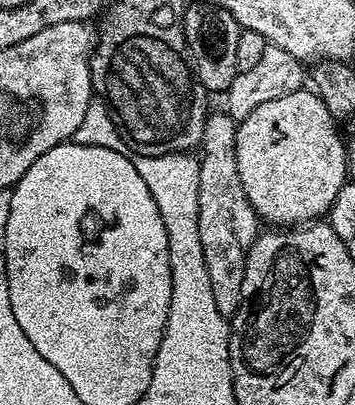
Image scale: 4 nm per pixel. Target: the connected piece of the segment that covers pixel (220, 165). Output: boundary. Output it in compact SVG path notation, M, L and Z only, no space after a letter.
M225 111L211 112L206 118L200 146L200 191L198 192L198 230L200 247L204 247L204 263L208 263L208 279L212 279L212 295L220 315L233 318L240 307L240 287L244 283L246 256L260 232L260 218L244 195L240 170L236 167L236 131L238 126Z

